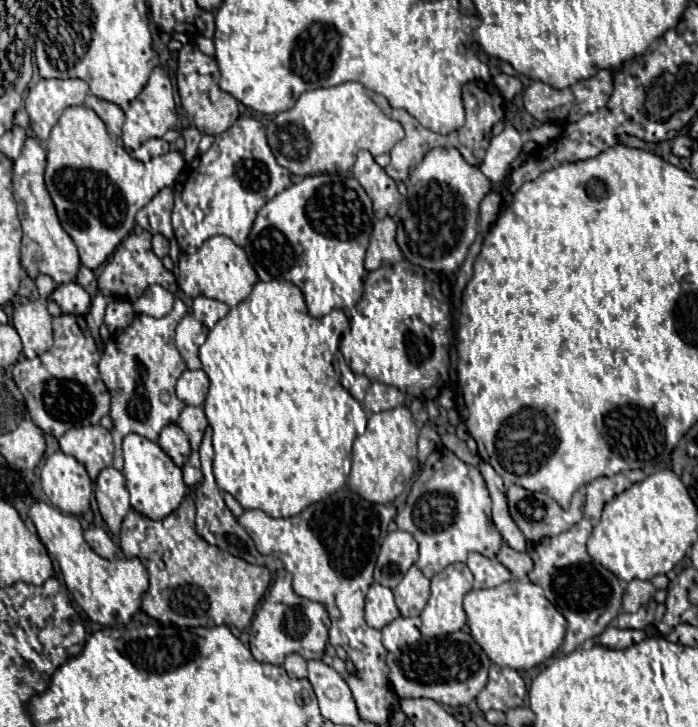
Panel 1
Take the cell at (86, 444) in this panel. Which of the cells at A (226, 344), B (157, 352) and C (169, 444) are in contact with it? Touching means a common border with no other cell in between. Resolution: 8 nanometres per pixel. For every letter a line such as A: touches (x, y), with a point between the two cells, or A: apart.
A: apart
B: touches (113, 446)
C: apart

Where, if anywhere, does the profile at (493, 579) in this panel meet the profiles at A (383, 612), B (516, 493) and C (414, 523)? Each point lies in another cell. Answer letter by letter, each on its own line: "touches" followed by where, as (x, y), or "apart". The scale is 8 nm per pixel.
A: apart
B: apart
C: touches (479, 553)

